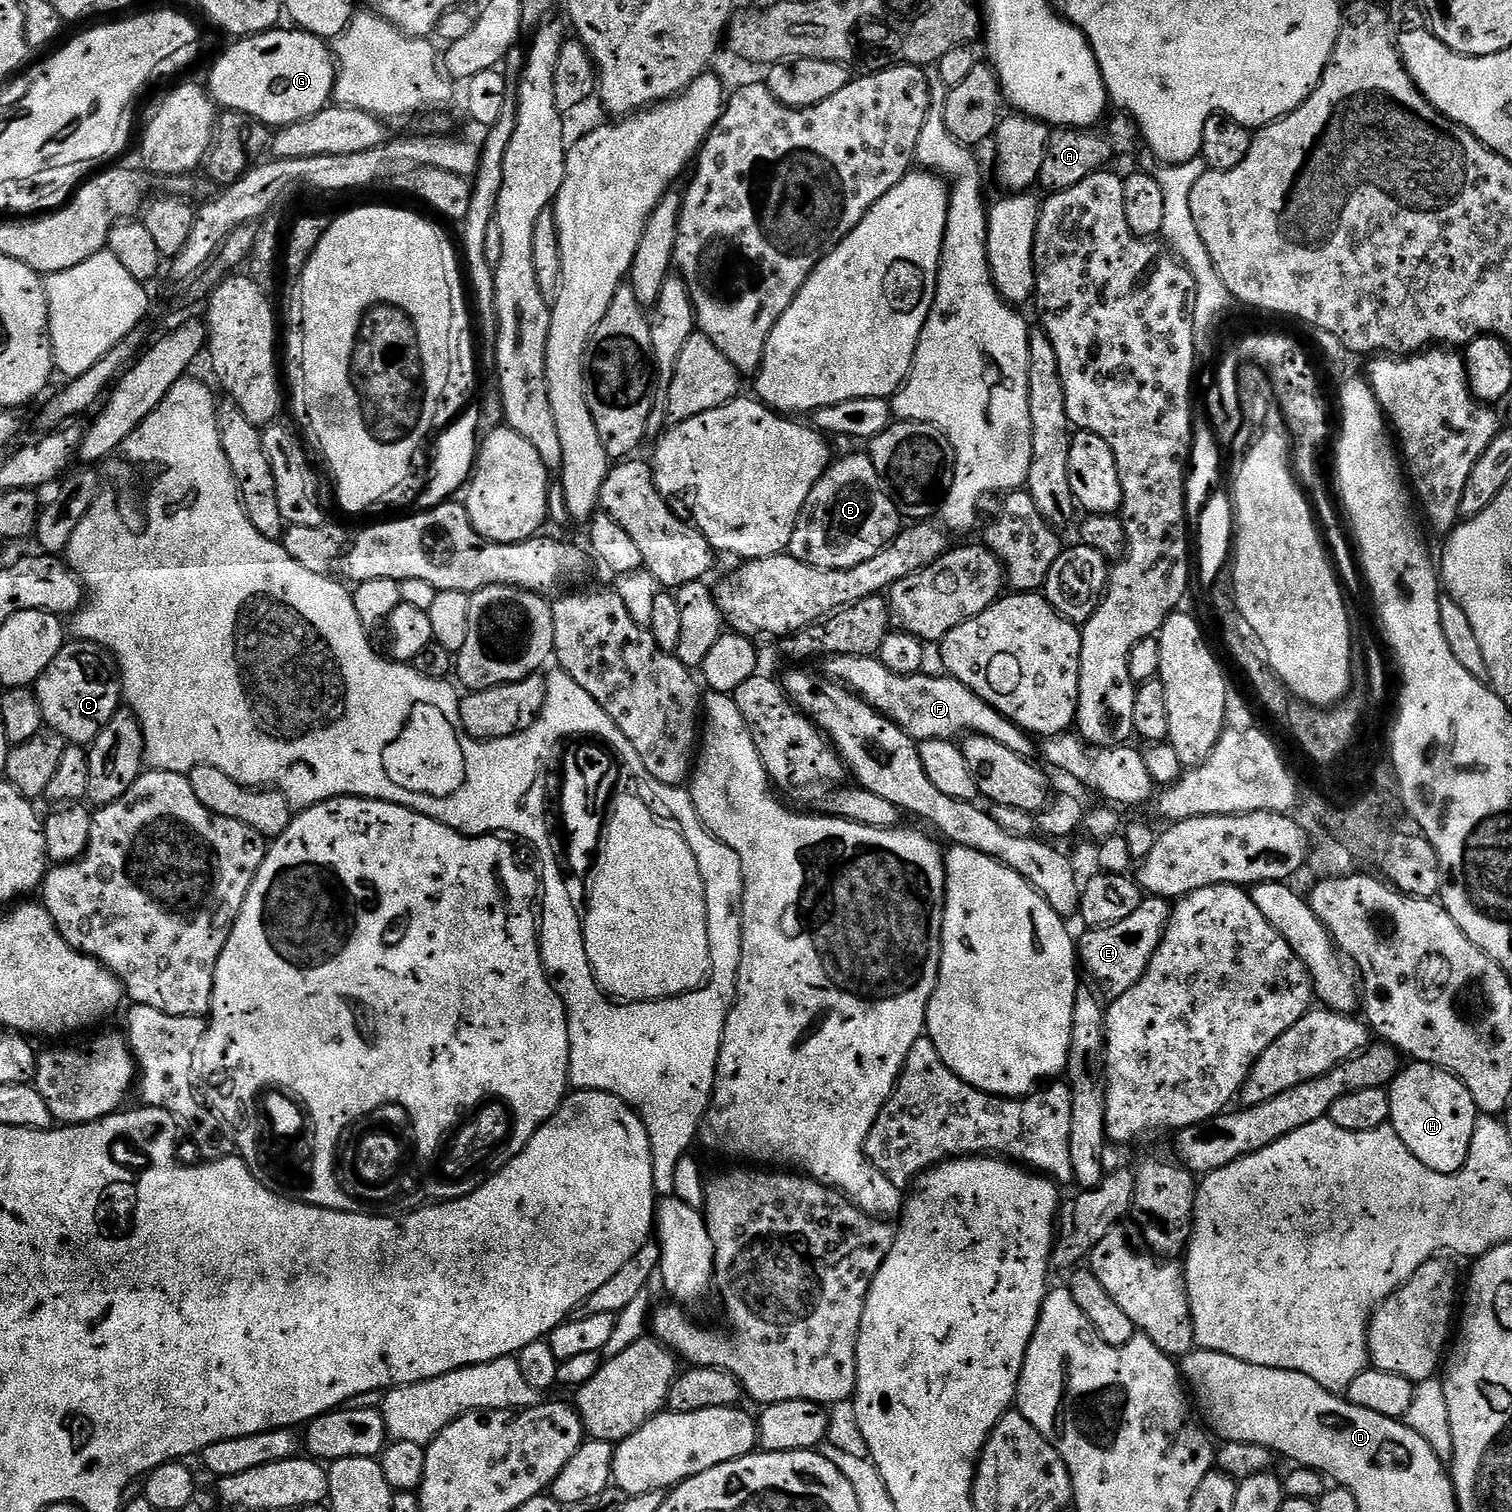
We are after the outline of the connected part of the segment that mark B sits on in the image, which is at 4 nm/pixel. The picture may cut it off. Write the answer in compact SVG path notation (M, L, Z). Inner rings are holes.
M863 451L856 452L853 456L844 456L833 459L828 465L828 469L822 474L822 478L818 478L818 482L814 486L814 490L810 490L810 498L806 498L806 502L800 511L800 517L796 519L794 526L794 534L788 543L787 555L798 558L798 562L806 562L815 568L829 568L830 570L842 570L843 568L853 568L862 562L870 562L870 558L874 558L874 554L881 552L887 544L892 543L892 539L896 537L902 530L902 517L899 510L894 506L892 497L887 488L885 488L882 478L878 478L878 470L874 470L874 462Z

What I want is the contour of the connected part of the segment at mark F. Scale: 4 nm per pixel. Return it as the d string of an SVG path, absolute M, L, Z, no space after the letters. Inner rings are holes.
M834 656L823 661L824 669L822 669L823 675L829 680L837 681L849 688L860 696L870 707L874 710L878 710L882 713L886 719L892 720L899 726L904 733L912 737L913 740L919 742L922 740L951 740L955 741L957 738L963 737L965 733L975 734L977 736L985 736L986 738L994 738L994 742L998 742L1002 746L1006 746L1006 750L1014 750L1014 754L1028 758L1032 754L1032 743L1034 743L1033 737L1029 733L1025 732L1024 729L1019 728L1016 723L1012 720L1005 718L1002 713L998 710L994 710L989 704L982 698L978 698L978 694L974 694L966 686L962 686L962 682L955 680L951 674L939 674L940 676L926 676L927 674L919 674L915 676L898 676L892 670L888 670L886 666L876 656Z

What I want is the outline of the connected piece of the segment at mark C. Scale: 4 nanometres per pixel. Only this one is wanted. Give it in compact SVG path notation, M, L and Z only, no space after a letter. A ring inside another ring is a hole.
M88 640L65 643L54 662L34 685L42 718L51 731L57 732L72 746L88 746L122 708L120 669L112 653Z

